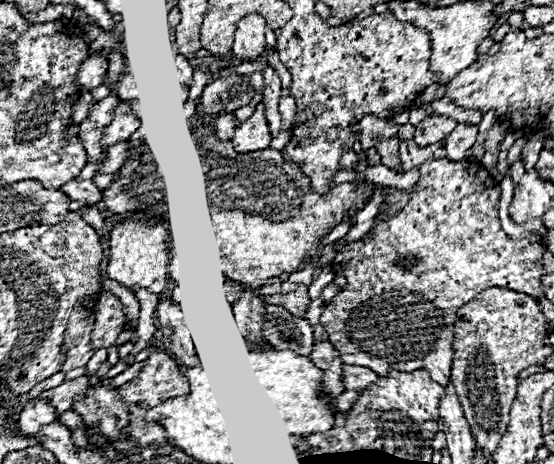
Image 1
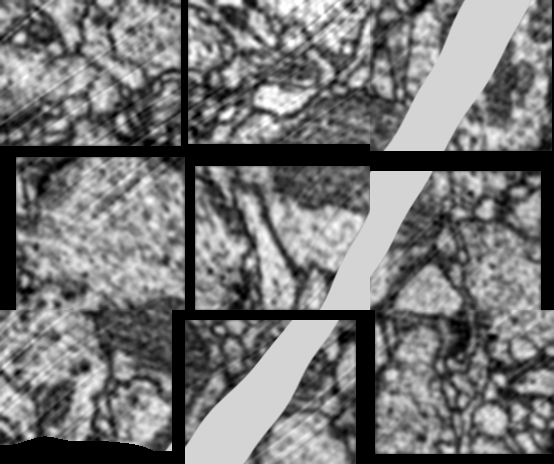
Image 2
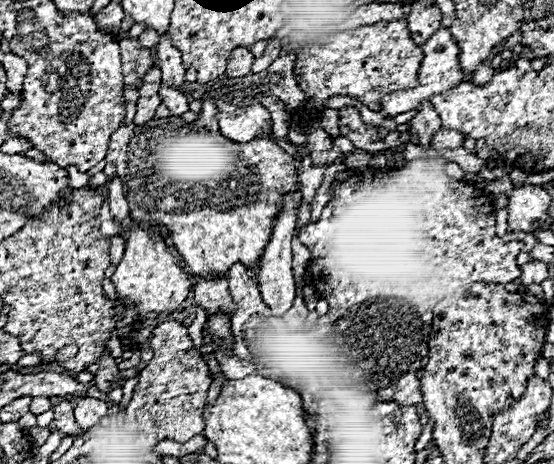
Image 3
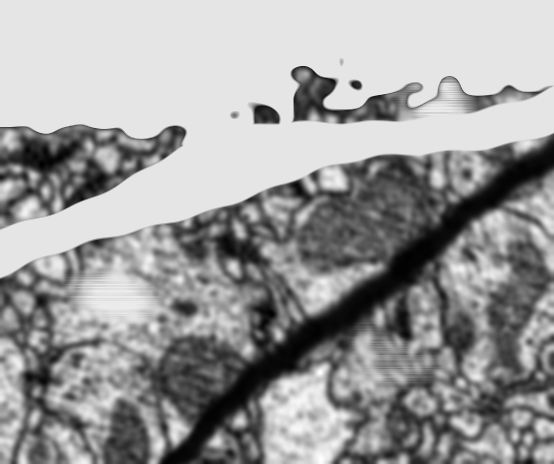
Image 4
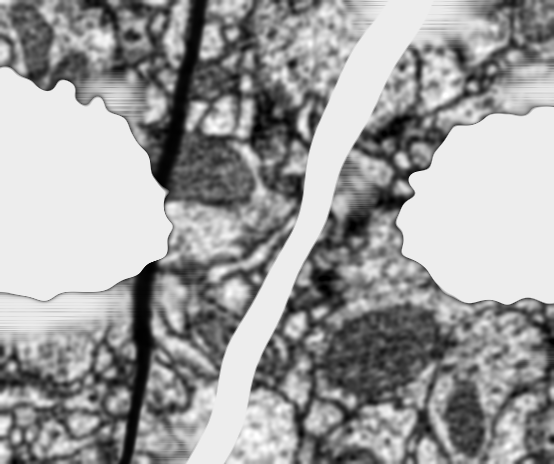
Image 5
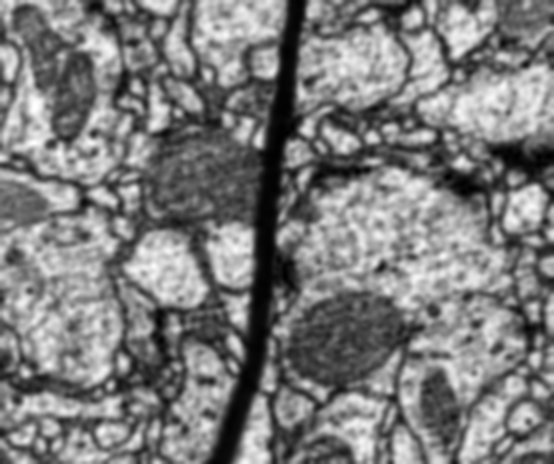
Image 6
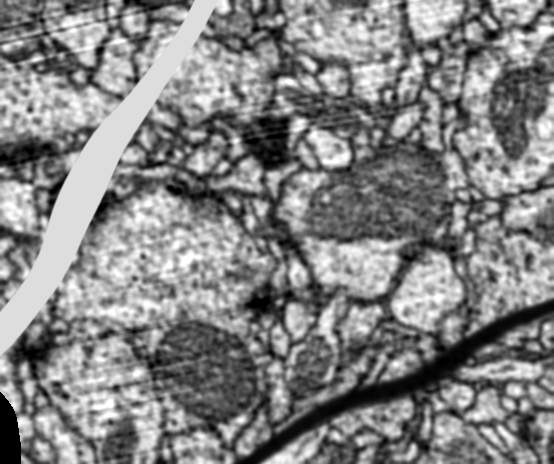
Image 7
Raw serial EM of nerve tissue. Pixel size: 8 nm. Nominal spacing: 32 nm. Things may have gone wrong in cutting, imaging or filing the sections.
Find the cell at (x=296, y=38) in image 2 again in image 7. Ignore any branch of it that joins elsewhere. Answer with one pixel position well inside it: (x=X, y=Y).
(x=335, y=78)

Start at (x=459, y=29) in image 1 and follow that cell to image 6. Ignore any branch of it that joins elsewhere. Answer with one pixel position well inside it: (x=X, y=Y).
(x=428, y=72)

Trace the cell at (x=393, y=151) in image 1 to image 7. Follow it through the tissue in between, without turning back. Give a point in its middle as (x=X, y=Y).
(x=199, y=164)

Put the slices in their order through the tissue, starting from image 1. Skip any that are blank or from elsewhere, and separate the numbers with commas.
1, 4, 5, 6, 7, 3, 2

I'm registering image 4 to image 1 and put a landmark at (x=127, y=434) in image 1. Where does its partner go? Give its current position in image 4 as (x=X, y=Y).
(x=387, y=439)

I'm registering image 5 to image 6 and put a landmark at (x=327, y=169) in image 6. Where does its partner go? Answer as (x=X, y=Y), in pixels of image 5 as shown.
(x=364, y=198)

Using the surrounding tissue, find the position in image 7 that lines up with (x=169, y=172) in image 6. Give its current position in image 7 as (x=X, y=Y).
(x=427, y=191)

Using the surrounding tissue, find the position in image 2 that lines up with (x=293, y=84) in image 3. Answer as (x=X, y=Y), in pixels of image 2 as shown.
(x=234, y=62)

